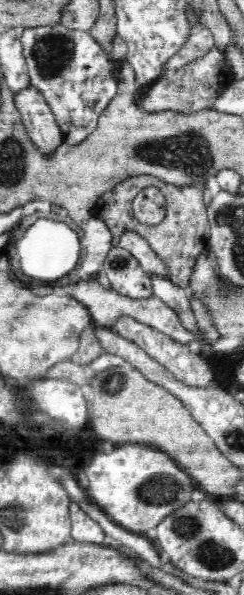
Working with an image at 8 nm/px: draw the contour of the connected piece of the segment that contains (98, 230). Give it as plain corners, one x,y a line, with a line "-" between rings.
96,213
88,217
83,228
86,255
79,262
79,267
94,278
107,257
108,251
112,248
113,236
103,218
100,215
97,216

